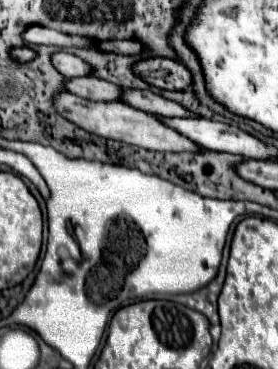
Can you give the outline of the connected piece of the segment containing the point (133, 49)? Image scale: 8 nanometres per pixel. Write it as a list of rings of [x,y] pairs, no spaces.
[[[110,41],[110,43],[100,43],[98,45],[100,51],[114,51],[114,53],[124,53],[124,55],[138,55],[142,51],[146,51],[146,47],[142,47],[142,43],[138,41]]]

